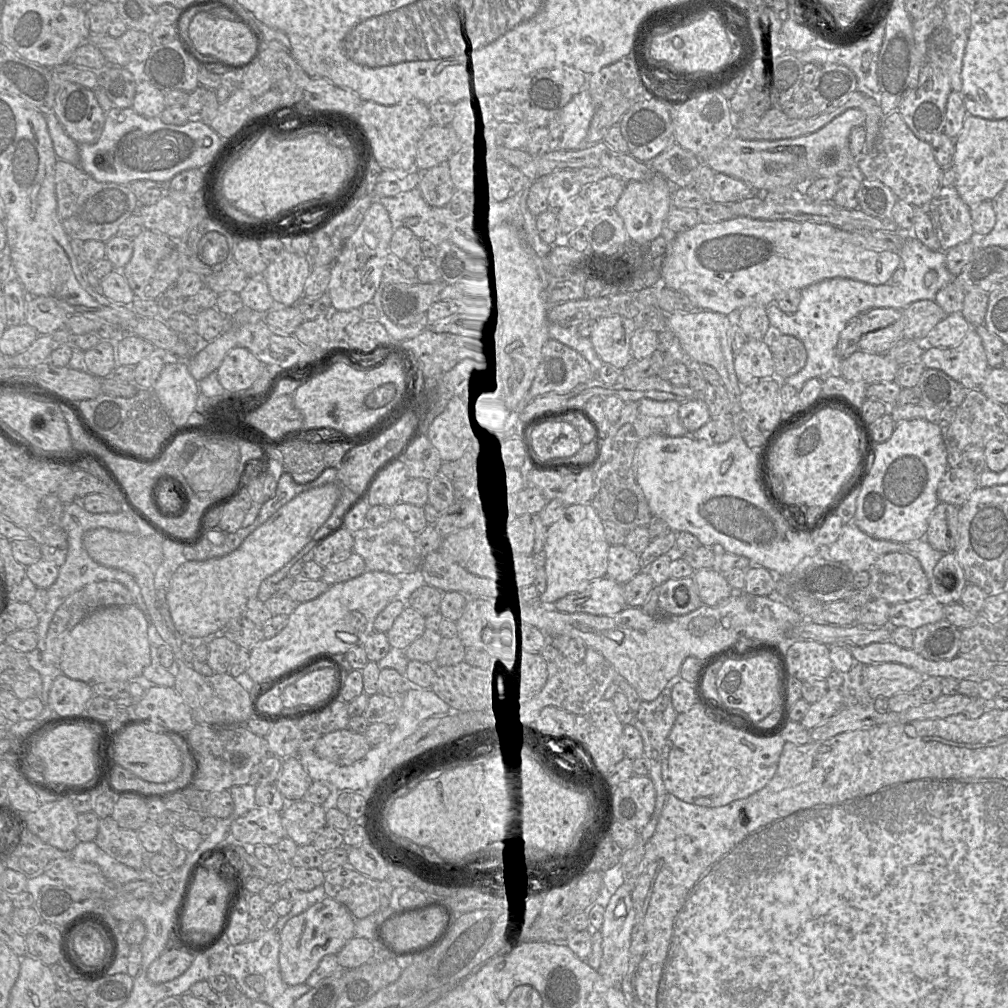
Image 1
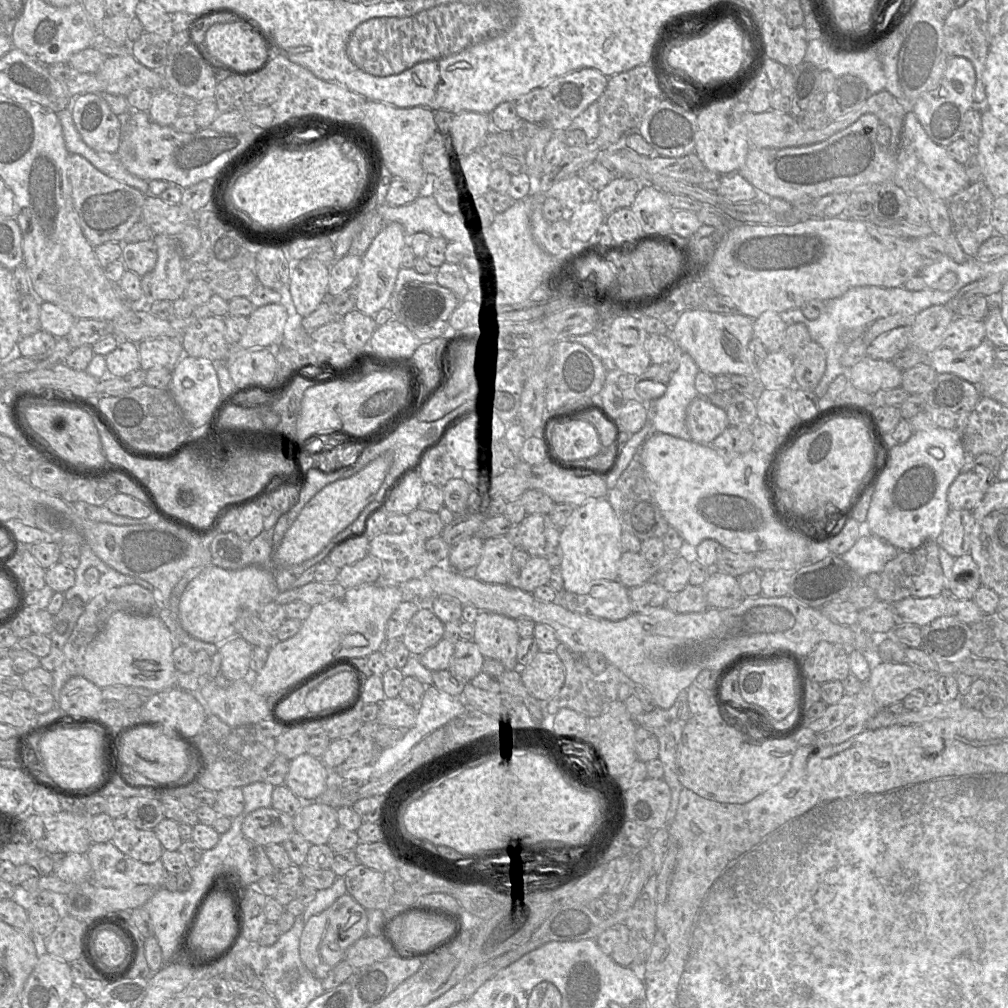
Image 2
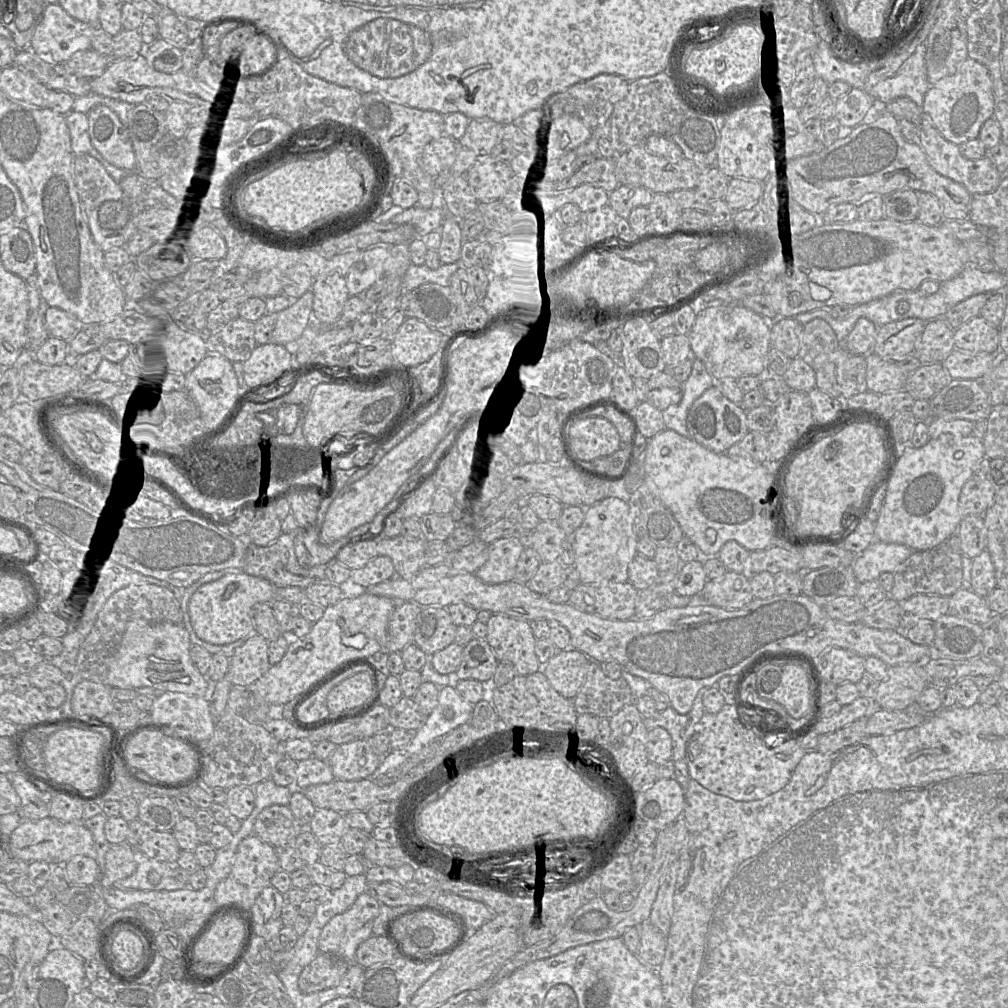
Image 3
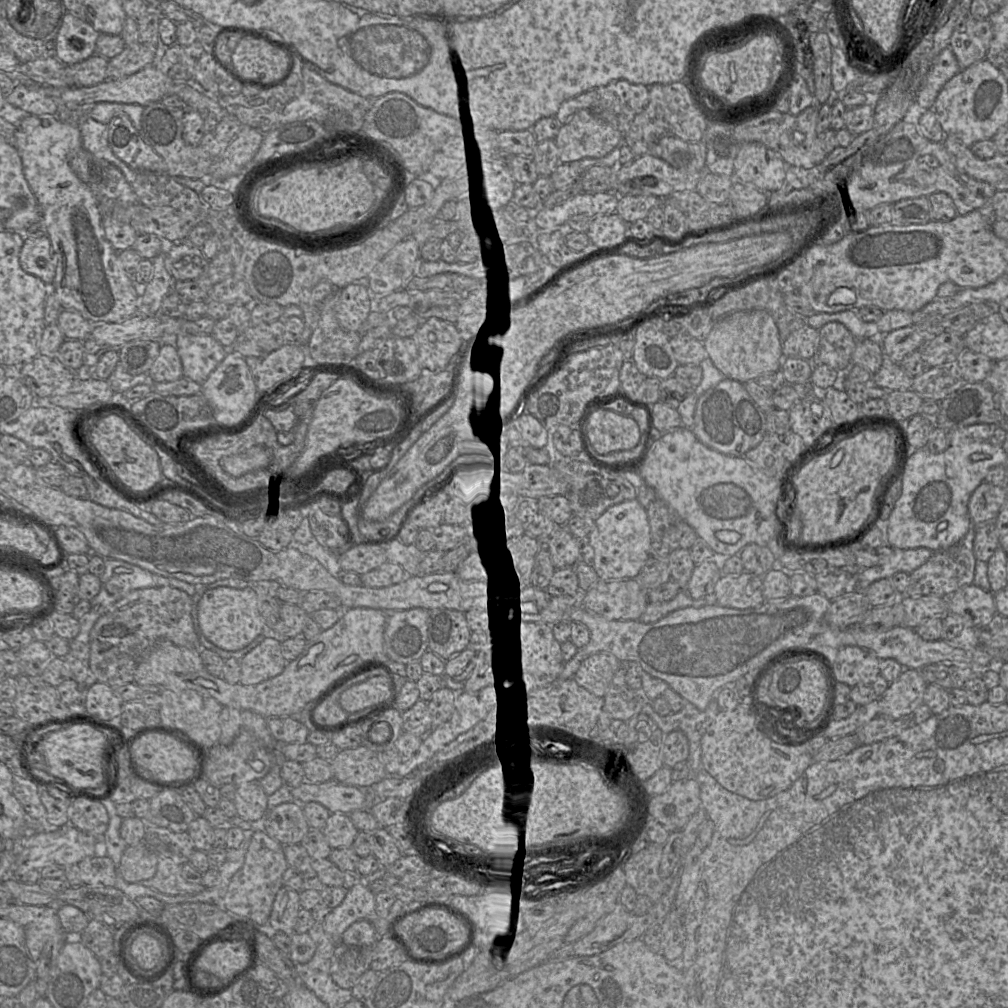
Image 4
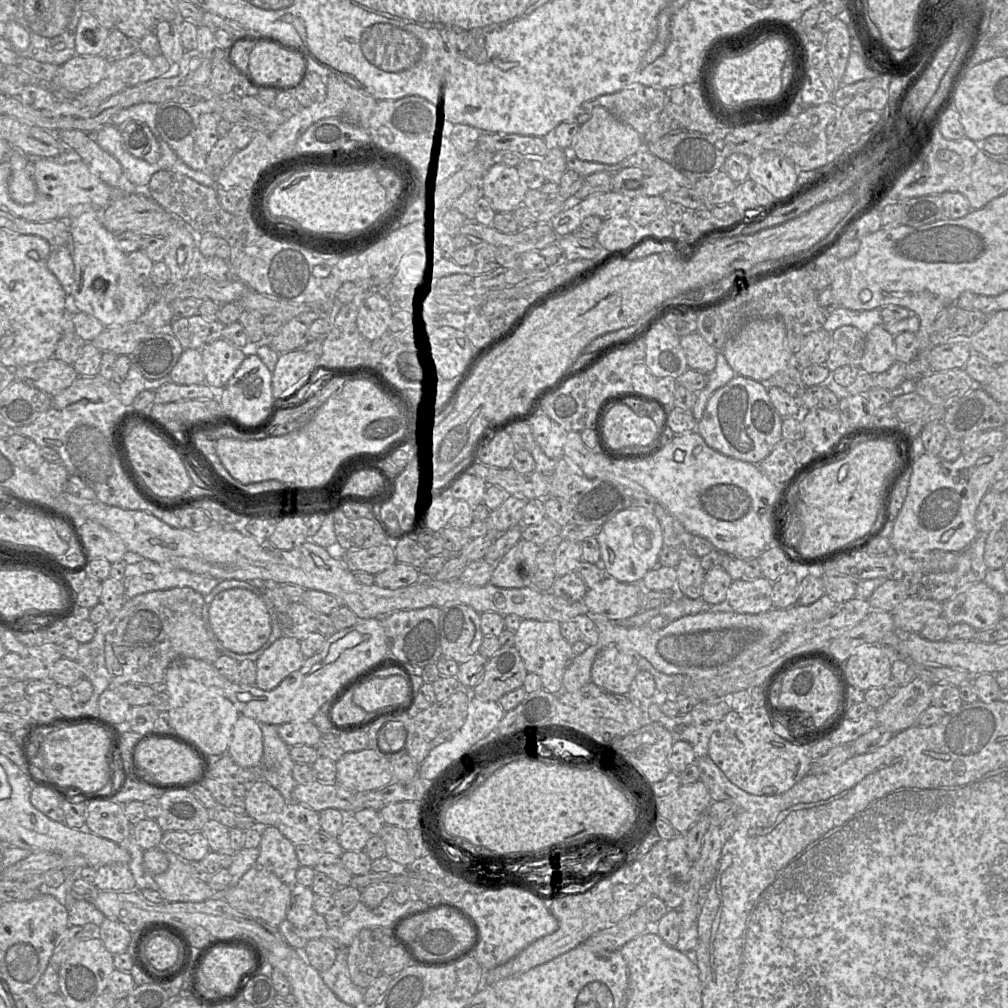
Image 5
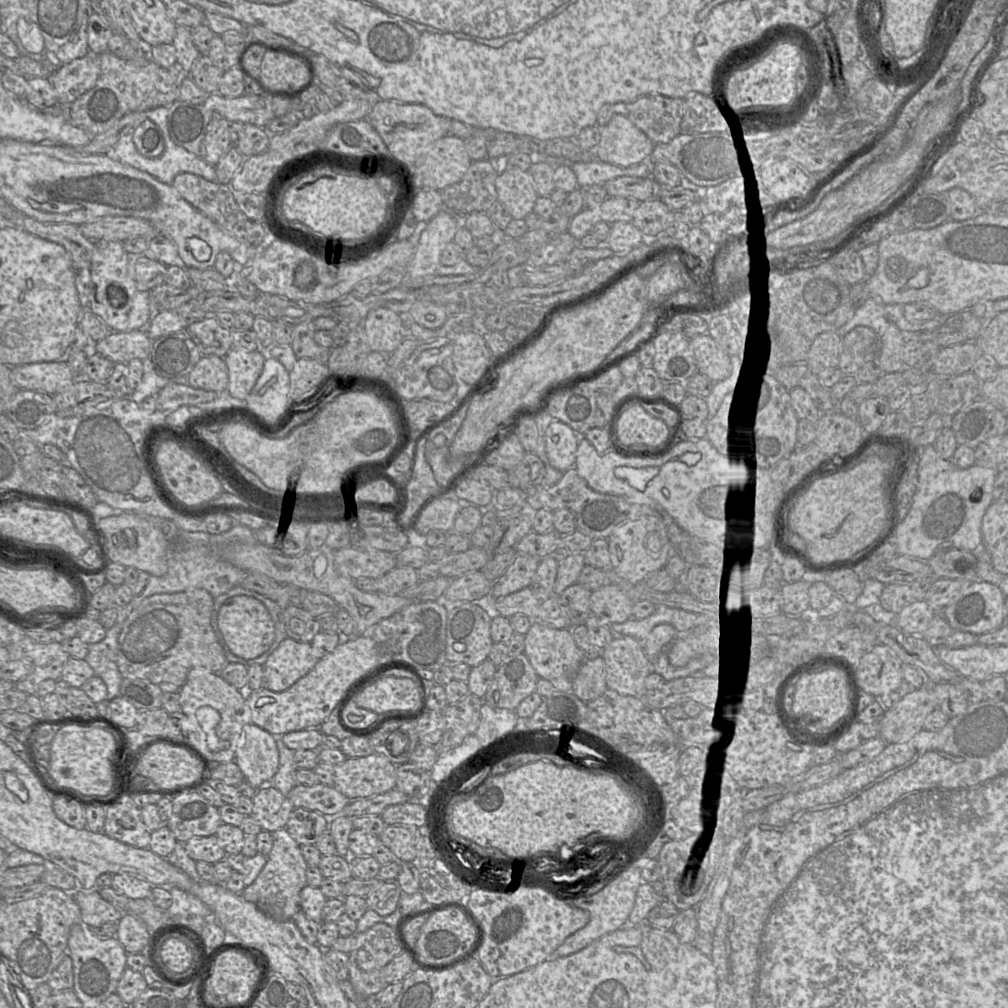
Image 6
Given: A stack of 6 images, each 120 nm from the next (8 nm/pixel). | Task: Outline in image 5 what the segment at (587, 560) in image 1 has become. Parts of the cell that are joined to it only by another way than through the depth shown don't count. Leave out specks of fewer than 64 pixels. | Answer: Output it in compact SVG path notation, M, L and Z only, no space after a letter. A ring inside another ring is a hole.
M629 508L617 512L598 530L601 566L613 579L623 583L641 584L645 575L659 563L664 546L663 530L653 511Z

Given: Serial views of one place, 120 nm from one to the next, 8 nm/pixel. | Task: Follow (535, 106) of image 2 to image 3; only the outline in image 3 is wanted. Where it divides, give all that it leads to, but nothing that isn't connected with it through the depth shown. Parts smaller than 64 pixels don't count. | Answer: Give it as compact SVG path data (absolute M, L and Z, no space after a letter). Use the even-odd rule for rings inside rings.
M600 74L579 82L545 100L538 108L540 122L551 122L563 116L578 116L591 129L606 122L613 112L614 105L628 93L630 82L620 76Z

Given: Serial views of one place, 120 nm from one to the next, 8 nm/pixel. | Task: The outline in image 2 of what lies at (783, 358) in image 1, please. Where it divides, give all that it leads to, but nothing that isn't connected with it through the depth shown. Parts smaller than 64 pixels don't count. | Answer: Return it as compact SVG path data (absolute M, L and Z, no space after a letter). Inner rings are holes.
M804 324L788 325L782 351L792 359L795 386L814 390L826 370L826 352L812 340Z

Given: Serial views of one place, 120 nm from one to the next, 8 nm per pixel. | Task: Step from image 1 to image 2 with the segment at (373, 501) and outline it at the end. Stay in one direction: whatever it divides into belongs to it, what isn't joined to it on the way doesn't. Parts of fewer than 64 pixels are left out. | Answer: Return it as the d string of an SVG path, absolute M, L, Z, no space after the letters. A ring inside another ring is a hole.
M417 471L408 473L379 510L386 510L388 515L409 515L418 508L424 484Z

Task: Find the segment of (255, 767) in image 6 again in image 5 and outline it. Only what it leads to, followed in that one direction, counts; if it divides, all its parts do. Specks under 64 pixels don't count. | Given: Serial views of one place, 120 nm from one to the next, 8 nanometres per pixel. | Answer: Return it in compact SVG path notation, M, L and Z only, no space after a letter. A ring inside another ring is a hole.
M240 715L233 726L227 753L240 766L258 766L263 758L261 724Z

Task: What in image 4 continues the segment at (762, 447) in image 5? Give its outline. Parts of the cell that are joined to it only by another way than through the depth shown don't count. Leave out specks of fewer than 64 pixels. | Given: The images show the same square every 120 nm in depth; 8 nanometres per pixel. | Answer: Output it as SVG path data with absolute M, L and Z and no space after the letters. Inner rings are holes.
M725 378L698 399L691 430L707 447L726 455L743 456L767 434L766 412L748 394L743 383Z

